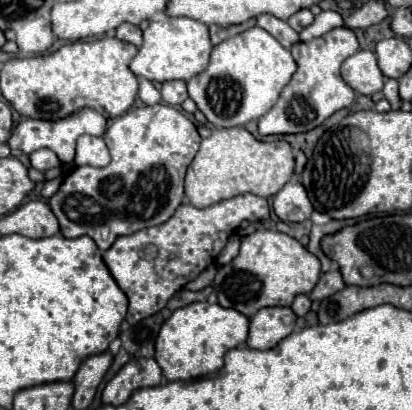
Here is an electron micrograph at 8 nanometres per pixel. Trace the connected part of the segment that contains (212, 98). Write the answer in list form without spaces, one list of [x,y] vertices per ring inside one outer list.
[[[253,26],[213,46],[209,66],[191,78],[187,88],[197,108],[213,126],[233,128],[251,120],[259,120],[265,112],[269,112],[295,70],[297,64],[291,52],[283,48],[267,30]]]

